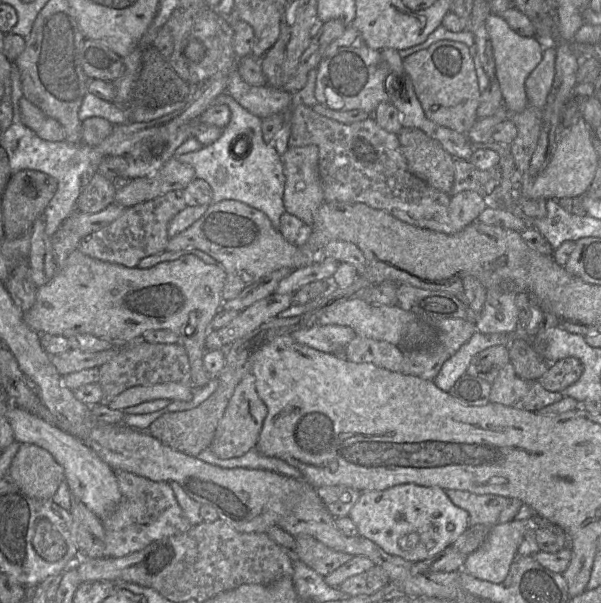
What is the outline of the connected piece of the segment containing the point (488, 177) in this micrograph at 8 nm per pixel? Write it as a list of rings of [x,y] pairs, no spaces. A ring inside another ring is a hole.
[[[455,159],[454,182],[449,193],[450,196],[463,191],[474,191],[489,198],[501,179],[498,166],[488,170],[479,170],[469,161]]]

